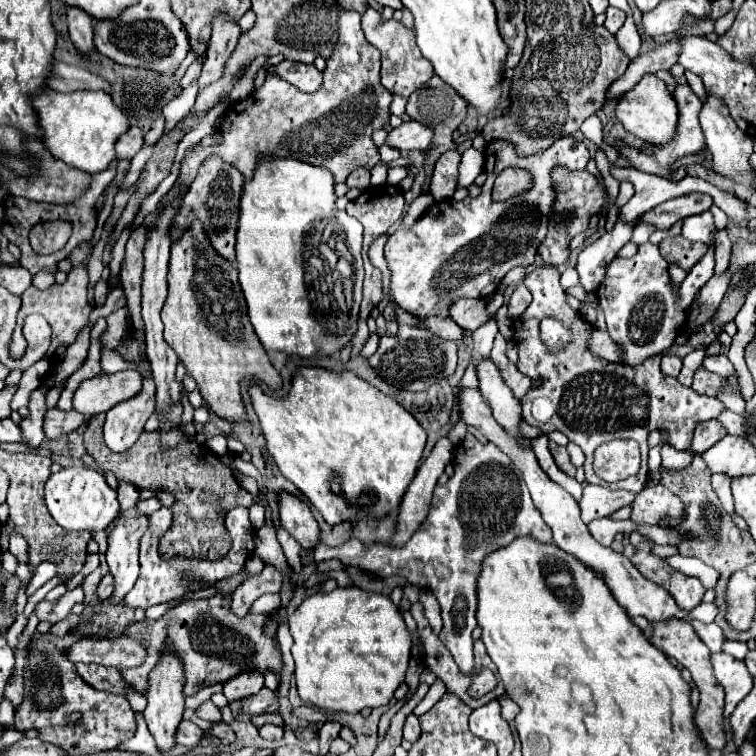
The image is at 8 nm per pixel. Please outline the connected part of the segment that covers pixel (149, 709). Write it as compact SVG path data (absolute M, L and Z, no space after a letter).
M170 649L162 655L160 663L156 669L150 673L150 691L148 691L148 705L144 709L144 717L148 723L148 729L156 741L156 747L160 751L168 751L176 745L176 729L182 721L184 713L184 695L182 695L182 685L184 685L184 671L180 667L182 663L172 655Z

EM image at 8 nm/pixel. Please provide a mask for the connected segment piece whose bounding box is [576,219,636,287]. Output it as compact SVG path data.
M618 219L614 231L604 233L600 239L596 239L592 245L588 245L580 251L578 263L576 263L576 271L580 275L580 285L584 285L584 287L600 285L610 261L630 241L634 225L636 225L636 221L622 223Z

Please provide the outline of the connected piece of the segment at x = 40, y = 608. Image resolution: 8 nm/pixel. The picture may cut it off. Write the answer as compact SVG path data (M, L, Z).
M76 587L73 590L68 590L53 602L41 600L35 607L34 613L40 621L49 621L52 624L56 624L68 617L70 607L74 603L83 603L83 601L83 589L82 587Z

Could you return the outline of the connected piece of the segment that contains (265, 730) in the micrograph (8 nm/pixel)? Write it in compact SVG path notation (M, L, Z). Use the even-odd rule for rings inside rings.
M264 725L260 727L260 735L264 739L270 739L270 741L280 741L284 737L284 727L276 727L276 725Z

